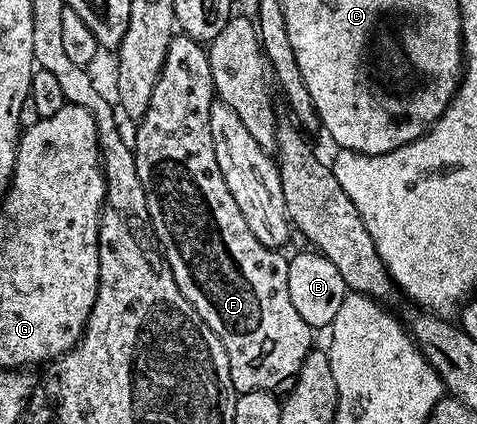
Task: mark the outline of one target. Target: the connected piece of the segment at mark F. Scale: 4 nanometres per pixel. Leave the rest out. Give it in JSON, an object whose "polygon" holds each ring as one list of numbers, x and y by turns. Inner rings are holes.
{"polygon":[[186,35,172,37,169,51,165,55,165,63,161,67,161,75,153,87,153,95,149,95,149,108,143,117,138,118,136,124,139,126,135,129,135,141,133,140,135,174,137,179,141,179,141,186,144,188,144,197,148,203,149,219,152,221,155,240,158,241,163,260,172,269,173,279,176,281,181,295,185,295,185,299,189,299,189,303,195,308,199,318,213,330,217,339,221,339,221,343,225,347,225,355,229,359,231,386,239,393,248,393,254,389,275,391,278,390,278,385,286,386,299,374,301,363,313,348,313,342,311,342,313,330,305,323,305,319,301,319,301,315,297,315,297,307,293,307,293,299,289,299,288,258,282,257,284,255,282,252,257,243,257,235,253,235,253,231,249,231,249,223,245,223,245,215,241,215,241,207,237,207,237,199,233,199,233,195,229,195,229,187,221,175,221,167,217,167,217,155,213,151,213,135,209,127,209,111,211,104,216,99,217,94,211,74,211,64,207,58,207,49,192,37]]}

